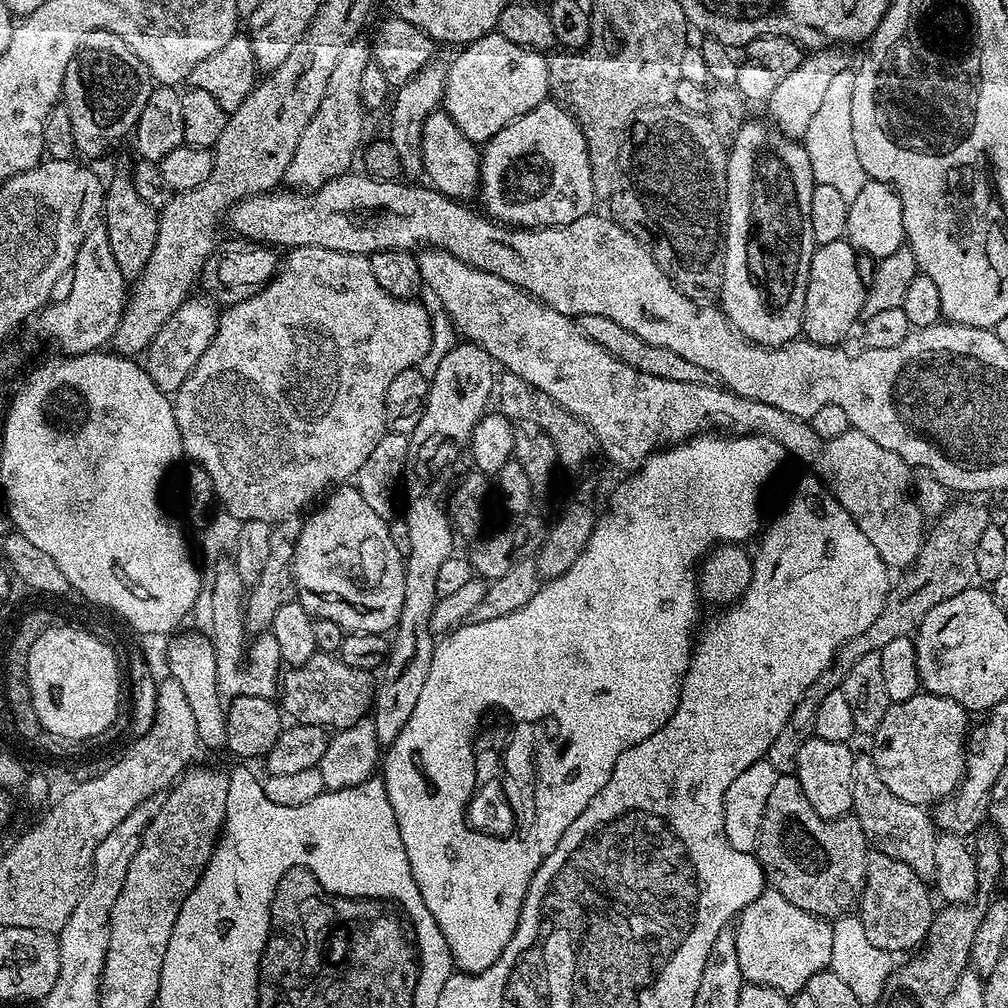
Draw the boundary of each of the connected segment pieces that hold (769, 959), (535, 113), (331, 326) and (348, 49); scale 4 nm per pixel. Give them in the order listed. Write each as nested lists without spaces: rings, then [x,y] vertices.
[[[765,890],[758,898],[754,898],[754,902],[750,902],[750,906],[746,906],[743,912],[739,913],[734,931],[738,948],[738,966],[749,984],[761,984],[785,994],[795,994],[805,991],[810,978],[825,971],[830,965],[830,949],[834,943],[831,923],[825,917],[798,910],[794,902],[786,902],[786,898],[782,898],[782,894],[777,892]]]
[[[545,102],[538,105],[534,110],[530,110],[522,118],[518,118],[514,122],[507,124],[502,130],[498,130],[498,134],[494,134],[494,138],[490,138],[483,145],[482,155],[480,157],[480,186],[478,189],[478,200],[484,203],[483,211],[487,213],[491,219],[495,220],[501,226],[513,228],[557,228],[560,224],[569,224],[578,218],[589,215],[593,211],[592,204],[597,203],[594,194],[594,182],[590,174],[590,158],[586,150],[586,138],[582,138],[582,130],[578,126],[578,122],[574,122],[574,118],[564,108],[555,102]]]
[[[294,248],[285,256],[288,257],[285,260],[283,257],[276,275],[256,295],[237,304],[229,304],[219,313],[216,337],[202,358],[198,358],[186,382],[182,382],[182,386],[175,392],[172,405],[183,455],[188,456],[191,463],[203,466],[206,474],[210,474],[210,482],[214,482],[219,507],[234,514],[234,518],[242,522],[257,520],[271,525],[281,524],[283,520],[299,517],[299,512],[319,492],[327,493],[333,486],[351,481],[358,466],[366,462],[370,450],[378,446],[380,437],[386,431],[383,402],[390,382],[407,368],[417,367],[427,354],[432,340],[433,321],[428,320],[427,310],[422,305],[415,304],[415,299],[397,298],[382,290],[382,286],[378,286],[378,278],[374,278],[374,270],[370,270],[367,255],[359,252],[335,252],[325,248]]]
[[[357,38],[351,44],[342,46],[342,54],[338,54],[338,62],[326,82],[322,102],[318,105],[318,110],[314,110],[314,118],[310,118],[306,130],[302,130],[294,158],[290,158],[290,166],[286,166],[283,178],[285,185],[296,190],[315,190],[353,167],[352,159],[355,156],[357,159],[365,139],[366,112],[361,105],[360,95],[362,74],[370,65],[371,57],[372,50],[367,39],[364,41],[364,38]]]

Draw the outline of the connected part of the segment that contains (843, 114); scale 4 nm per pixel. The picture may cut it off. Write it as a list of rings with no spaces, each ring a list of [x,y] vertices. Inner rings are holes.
[[[849,67],[830,81],[820,109],[814,113],[814,119],[810,121],[810,127],[802,138],[806,154],[810,154],[810,170],[814,170],[816,182],[839,190],[842,198],[849,202],[858,198],[862,186],[870,178],[862,170],[862,162],[858,162],[858,150],[854,150],[850,106],[854,106],[855,77],[855,71]]]

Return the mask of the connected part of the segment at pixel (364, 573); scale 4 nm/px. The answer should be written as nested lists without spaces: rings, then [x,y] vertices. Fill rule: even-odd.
[[[354,486],[337,487],[328,498],[308,521],[305,519],[300,525],[292,559],[296,599],[313,618],[338,622],[345,633],[391,633],[402,613],[405,559],[398,554],[397,547],[390,539],[389,521],[378,518],[378,514],[374,514],[374,510],[362,502],[362,494],[358,494]]]

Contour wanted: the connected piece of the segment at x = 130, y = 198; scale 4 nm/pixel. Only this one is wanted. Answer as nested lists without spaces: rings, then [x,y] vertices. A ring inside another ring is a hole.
[[[124,174],[107,181],[102,227],[108,235],[110,250],[114,250],[114,262],[118,262],[118,270],[122,270],[125,281],[136,281],[146,270],[146,264],[150,262],[150,254],[154,250],[154,242],[158,238],[159,221],[157,209],[142,202],[138,190],[134,190],[131,175]]]

